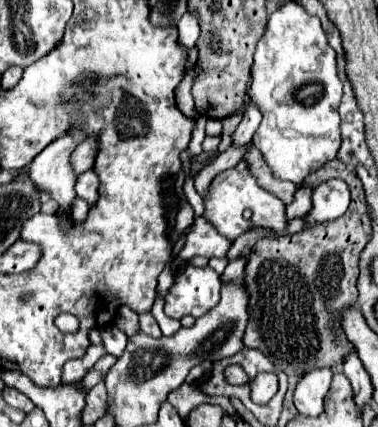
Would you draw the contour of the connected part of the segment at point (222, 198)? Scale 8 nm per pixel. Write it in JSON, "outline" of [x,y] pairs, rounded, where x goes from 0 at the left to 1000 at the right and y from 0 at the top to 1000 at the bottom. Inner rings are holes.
{"outline":[[[646,375],[630,379],[630,389],[593,398],[556,426],[550,450],[540,454],[540,478],[545,478],[540,506],[571,511],[577,515],[577,520],[566,520],[571,534],[608,562],[635,553],[646,543],[646,534],[661,534],[661,529],[704,529],[704,534],[720,534],[725,543],[751,543],[751,534],[757,534],[757,501],[751,501],[746,468],[735,468],[720,450],[698,445],[677,426],[677,417],[661,407],[661,393]],[[646,492],[667,492],[667,520],[646,515],[646,506],[640,506]]]}

